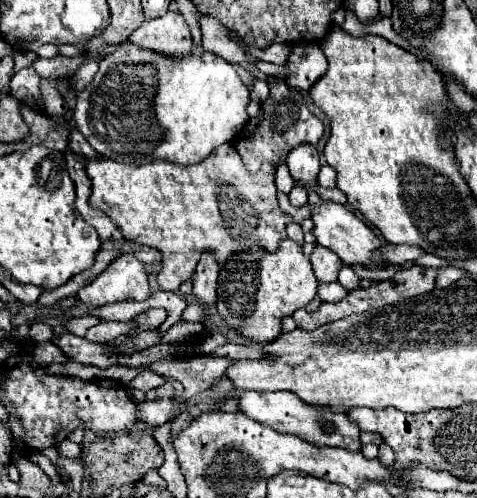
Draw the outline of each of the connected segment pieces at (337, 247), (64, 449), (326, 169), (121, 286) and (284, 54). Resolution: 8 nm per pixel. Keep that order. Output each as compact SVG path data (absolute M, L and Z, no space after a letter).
M320 202L310 206L312 208L312 222L314 222L314 236L320 246L330 248L334 254L340 256L344 264L368 264L370 262L370 252L380 248L380 240L376 234L360 220L356 218L354 212L346 210L342 204L336 202Z
M68 439L61 442L57 449L60 456L64 456L64 458L76 458L76 460L81 459L81 446L74 442L70 442Z
M322 166L320 174L318 174L318 184L326 186L326 188L334 188L336 186L336 172L330 166Z
M134 252L120 254L94 282L78 292L78 298L90 306L104 306L120 300L146 300L148 296L148 272Z
M272 44L272 46L264 48L264 50L250 48L250 52L252 52L256 58L264 60L264 62L272 62L272 64L286 64L286 60L288 60L288 56L290 56L292 48L290 48L288 44Z

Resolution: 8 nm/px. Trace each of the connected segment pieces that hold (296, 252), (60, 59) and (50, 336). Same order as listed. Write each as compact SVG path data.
M284 238L276 252L266 252L256 246L232 254L220 266L216 308L230 328L254 342L270 342L280 336L282 318L292 316L298 308L308 304L316 296L316 288L318 280L312 272L310 260L302 252L302 246Z
M84 54L76 56L76 58L66 58L66 56L56 56L52 60L38 58L38 60L34 60L32 68L36 72L40 72L42 78L56 80L56 78L62 78L62 76L72 76L78 70L78 66L82 64L82 60L84 60Z
M32 322L28 336L32 336L36 342L52 342L54 340L54 330L46 322Z

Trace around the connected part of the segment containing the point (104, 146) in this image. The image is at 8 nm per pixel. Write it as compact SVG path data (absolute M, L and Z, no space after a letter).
M126 40L116 52L102 58L94 80L88 84L88 88L78 92L76 106L70 112L76 130L98 154L106 158L126 164L146 164L162 158L186 166L204 160L214 148L230 142L248 122L248 104L248 86L240 80L234 66L224 58L214 56L212 52L206 52L206 58L204 54L168 58Z

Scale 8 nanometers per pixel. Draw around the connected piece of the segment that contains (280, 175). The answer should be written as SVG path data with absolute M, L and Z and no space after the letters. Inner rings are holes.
M280 162L278 168L276 168L276 186L278 186L280 192L286 192L286 194L288 194L288 192L292 190L292 186L294 186L286 162Z

